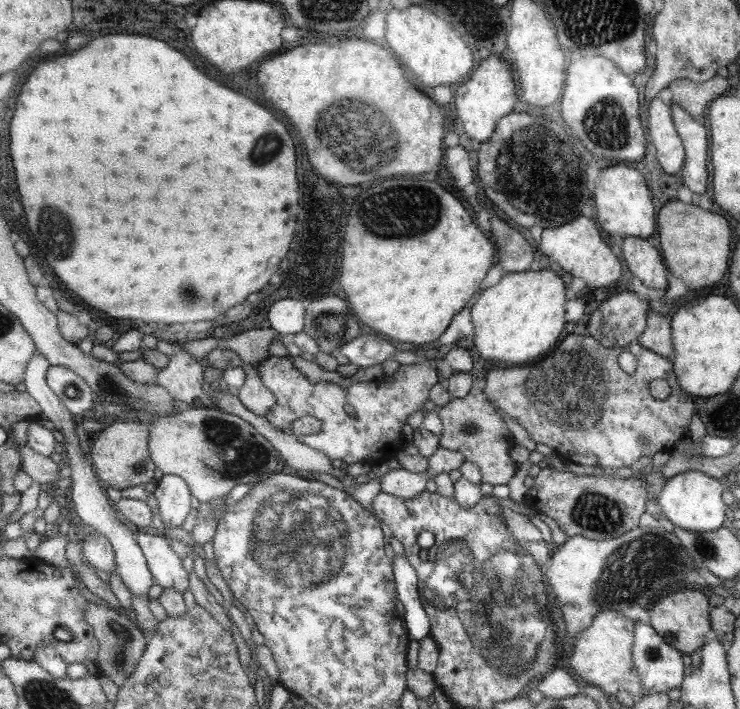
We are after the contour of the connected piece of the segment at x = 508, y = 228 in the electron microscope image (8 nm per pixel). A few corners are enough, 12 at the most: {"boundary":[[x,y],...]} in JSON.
{"boundary":[[492,218],[492,236],[504,273],[528,272],[536,264],[532,240]]}

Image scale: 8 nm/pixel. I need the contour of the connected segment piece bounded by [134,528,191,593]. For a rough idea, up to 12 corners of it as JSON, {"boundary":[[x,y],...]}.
{"boundary":[[155,531],[134,532],[155,582],[186,592],[191,574]]}

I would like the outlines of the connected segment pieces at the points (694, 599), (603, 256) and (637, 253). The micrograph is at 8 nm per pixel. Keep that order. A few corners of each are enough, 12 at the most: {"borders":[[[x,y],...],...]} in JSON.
{"borders":[[[675,590],[649,609],[652,628],[692,655],[710,630],[708,598]],[[596,224],[543,230],[540,254],[590,288],[622,274]],[[626,236],[620,250],[630,272],[666,290],[668,270],[648,239]]]}

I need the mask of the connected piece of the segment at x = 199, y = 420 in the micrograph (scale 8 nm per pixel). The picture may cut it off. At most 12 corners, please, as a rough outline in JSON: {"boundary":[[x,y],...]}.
{"boundary":[[182,407],[149,423],[164,475],[200,503],[275,475],[243,417]]}

